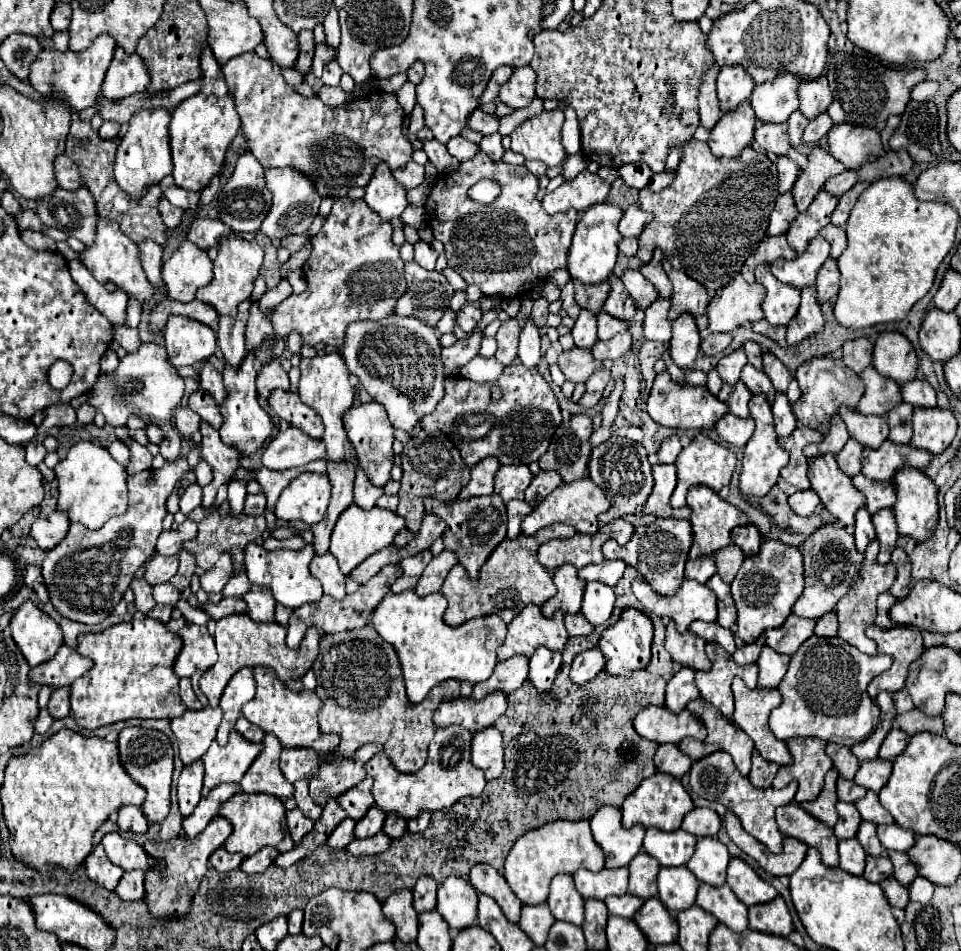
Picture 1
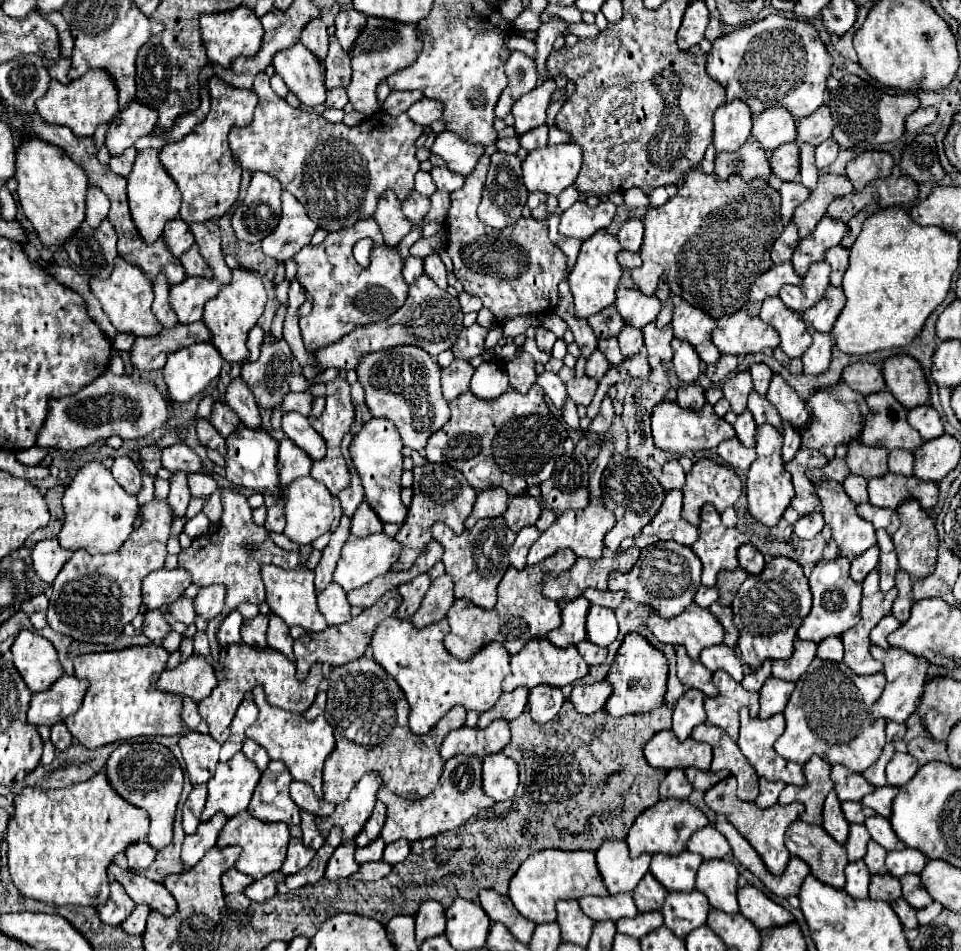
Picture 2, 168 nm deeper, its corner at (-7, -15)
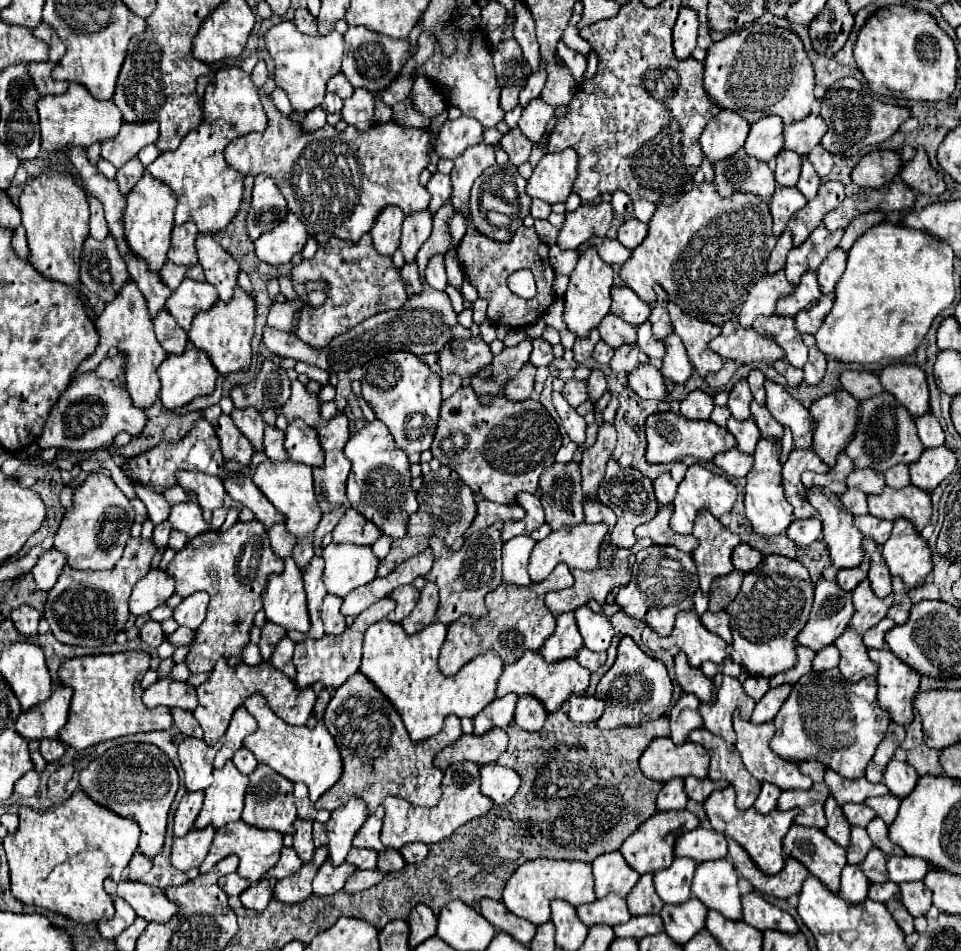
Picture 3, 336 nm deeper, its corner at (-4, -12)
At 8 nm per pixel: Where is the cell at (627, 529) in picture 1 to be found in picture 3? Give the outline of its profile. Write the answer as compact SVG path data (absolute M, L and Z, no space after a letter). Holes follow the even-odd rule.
M633 556L631 560L623 562L617 568L595 568L593 572L581 572L581 570L571 570L575 584L569 590L559 590L559 592L549 592L545 596L545 602L551 610L553 616L559 616L563 612L573 612L581 606L585 606L591 598L597 600L599 604L605 604L605 598L613 588L625 586L631 580L631 566L633 566Z

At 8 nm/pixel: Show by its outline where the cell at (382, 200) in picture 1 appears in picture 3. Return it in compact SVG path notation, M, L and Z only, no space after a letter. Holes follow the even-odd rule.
M385 208L381 210L381 216L377 216L375 226L371 228L373 248L383 256L393 256L393 252L399 248L399 236L401 236L401 224L405 220L405 214L401 208Z

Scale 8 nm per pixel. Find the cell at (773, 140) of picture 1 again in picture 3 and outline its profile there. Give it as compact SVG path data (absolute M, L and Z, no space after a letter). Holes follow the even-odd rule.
M781 150L775 156L771 168L775 172L775 180L779 186L797 186L799 172L801 172L801 158L795 152Z

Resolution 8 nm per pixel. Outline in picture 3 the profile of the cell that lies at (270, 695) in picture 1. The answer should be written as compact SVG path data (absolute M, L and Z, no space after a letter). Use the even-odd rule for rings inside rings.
M249 696L249 700L245 700L245 708L257 720L259 728L255 734L245 738L243 746L255 754L259 764L267 764L291 782L303 782L309 788L311 802L317 802L323 792L339 782L343 762L335 740L323 722L317 722L313 730L309 730L307 726L287 726L279 716L265 708L265 700L261 700L261 696Z

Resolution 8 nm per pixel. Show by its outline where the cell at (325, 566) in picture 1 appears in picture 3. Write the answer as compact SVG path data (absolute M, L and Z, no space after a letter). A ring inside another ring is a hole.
M325 596L323 600L323 610L321 610L321 618L323 618L323 624L325 624L325 634L341 634L345 630L345 616L339 612L341 608L341 598L337 596Z

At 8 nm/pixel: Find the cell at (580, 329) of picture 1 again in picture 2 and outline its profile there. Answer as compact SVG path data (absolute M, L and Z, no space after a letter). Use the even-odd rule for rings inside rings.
M596 349L596 351L588 357L588 361L586 361L586 375L598 381L598 379L604 375L604 371L608 371L608 367L610 367L608 359Z

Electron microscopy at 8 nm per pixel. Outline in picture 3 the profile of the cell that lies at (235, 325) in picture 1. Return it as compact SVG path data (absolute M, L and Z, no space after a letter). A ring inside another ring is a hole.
M235 408L231 412L231 418L237 424L237 428L249 438L249 442L255 448L255 452L263 452L263 430L265 430L265 422L263 422L261 414L257 410L237 412L237 408Z

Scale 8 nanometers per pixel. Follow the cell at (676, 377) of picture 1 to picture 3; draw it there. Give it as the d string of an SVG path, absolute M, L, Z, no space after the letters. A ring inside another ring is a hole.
M695 390L685 400L681 400L681 414L689 420L709 420L713 408L713 398L701 390Z

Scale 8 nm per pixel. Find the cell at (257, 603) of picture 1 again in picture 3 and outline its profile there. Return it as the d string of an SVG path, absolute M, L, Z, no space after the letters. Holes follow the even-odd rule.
M285 638L277 644L275 648L275 654L271 658L271 664L273 668L281 670L283 674L287 674L293 682L295 682L295 666L291 662L291 656L293 656L293 648L295 648L295 642L291 638Z

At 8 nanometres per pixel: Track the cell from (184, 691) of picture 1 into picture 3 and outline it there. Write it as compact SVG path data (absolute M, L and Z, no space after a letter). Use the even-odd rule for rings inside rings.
M173 710L171 712L175 726L181 730L181 734L185 736L193 736L193 738L203 738L203 730L199 726L199 722L195 720L195 716L191 712L181 712L181 710Z

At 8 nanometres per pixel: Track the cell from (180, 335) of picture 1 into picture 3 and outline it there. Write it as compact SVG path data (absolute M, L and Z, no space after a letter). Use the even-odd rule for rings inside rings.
M193 346L181 356L167 356L161 364L159 376L159 398L167 410L183 408L197 396L213 394L219 378L205 352L197 352Z

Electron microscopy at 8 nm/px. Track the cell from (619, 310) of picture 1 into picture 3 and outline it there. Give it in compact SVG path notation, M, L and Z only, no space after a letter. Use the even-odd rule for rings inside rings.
M621 346L615 350L615 356L609 362L611 372L615 372L619 378L625 378L633 370L637 370L639 360L637 360L639 348L637 346Z

